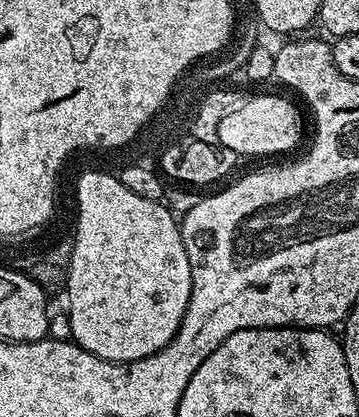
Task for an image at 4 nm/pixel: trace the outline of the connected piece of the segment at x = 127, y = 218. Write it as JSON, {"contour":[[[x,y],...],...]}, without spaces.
{"contour":[[[85,172],[77,180],[77,237],[71,240],[71,247],[73,253],[69,263],[69,282],[67,285],[69,305],[67,305],[67,311],[73,331],[72,339],[80,348],[86,348],[91,354],[104,360],[116,360],[118,362],[142,360],[155,354],[160,348],[164,348],[169,339],[177,333],[177,327],[181,325],[181,319],[191,298],[191,265],[189,265],[187,258],[187,250],[183,246],[178,217],[170,212],[164,203],[139,198],[139,195],[127,189],[113,172],[112,174],[109,172]]]}

